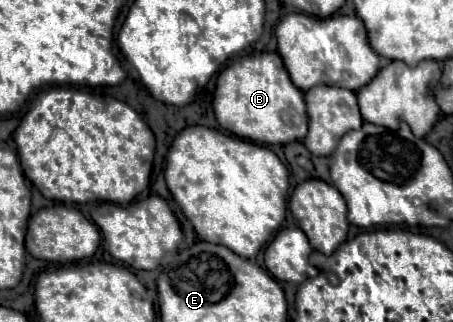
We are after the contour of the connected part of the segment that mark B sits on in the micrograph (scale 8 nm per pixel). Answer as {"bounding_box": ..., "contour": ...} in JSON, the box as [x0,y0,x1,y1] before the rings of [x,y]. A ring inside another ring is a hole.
{"bounding_box":[214,52,306,144],"contour":[[[264,52],[260,56],[244,56],[236,58],[232,64],[228,64],[216,78],[216,90],[214,90],[214,114],[218,124],[246,140],[254,140],[260,144],[288,144],[296,140],[304,140],[306,136],[306,104],[302,100],[304,92],[296,88],[284,68],[284,62],[278,52]]]}

